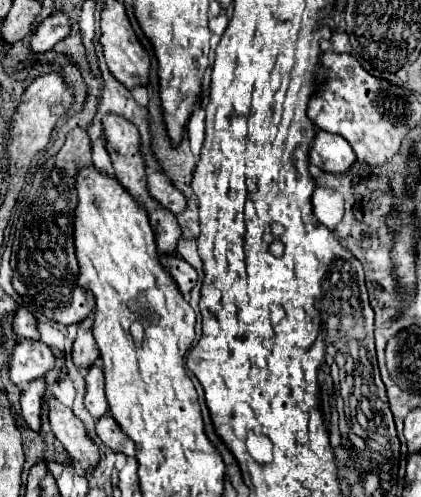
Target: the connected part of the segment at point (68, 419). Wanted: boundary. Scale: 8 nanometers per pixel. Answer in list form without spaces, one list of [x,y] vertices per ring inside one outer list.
[[[58,400],[50,402],[50,426],[54,436],[64,444],[68,456],[78,462],[82,470],[94,468],[100,462],[98,444],[86,434],[82,420],[78,420],[74,412]]]

